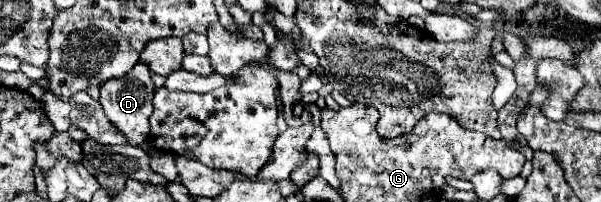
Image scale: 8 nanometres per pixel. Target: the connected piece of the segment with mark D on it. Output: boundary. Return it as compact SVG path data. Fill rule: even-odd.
M137 62L123 78L117 80L107 80L101 84L101 106L109 118L109 122L121 130L131 146L137 146L149 138L149 116L153 112L153 94L155 94L155 84L151 82L151 70L145 62Z

